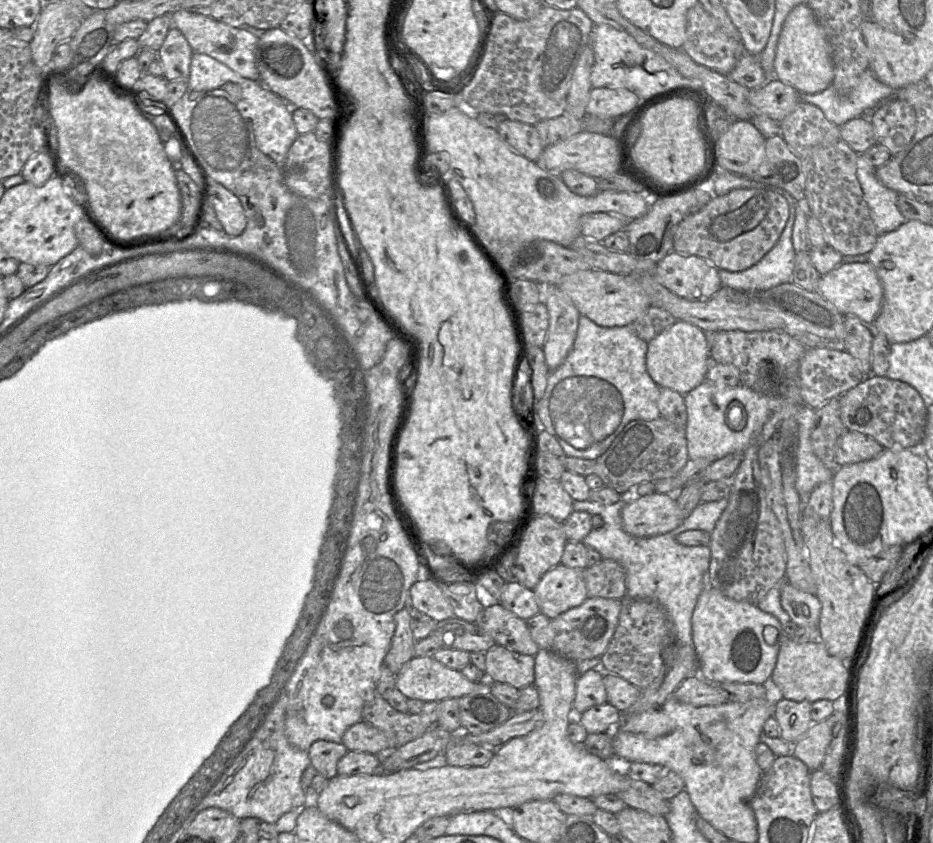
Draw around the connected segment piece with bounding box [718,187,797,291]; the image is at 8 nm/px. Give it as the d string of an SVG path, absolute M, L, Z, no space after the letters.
M770 187L769 189L782 195L788 202L789 218L786 226L774 247L752 267L737 272L718 270L722 287L729 287L741 291L760 291L791 281L796 257L792 243L792 231L796 218L797 201L792 195L786 193L786 191L780 187Z

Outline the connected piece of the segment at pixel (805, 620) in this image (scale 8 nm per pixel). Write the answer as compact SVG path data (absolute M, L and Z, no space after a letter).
M787 581L781 586L780 602L798 626L818 626L821 603L816 595L801 591Z

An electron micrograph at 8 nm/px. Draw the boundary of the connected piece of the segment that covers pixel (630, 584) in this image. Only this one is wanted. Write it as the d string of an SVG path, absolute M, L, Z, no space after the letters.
M728 498L700 503L684 519L682 524L669 533L639 538L623 529L621 512L626 502L620 499L610 505L602 505L591 500L573 501L574 511L584 511L591 516L599 515L603 526L592 529L583 539L587 547L594 548L603 557L620 563L626 571L626 596L637 599L653 599L665 609L669 621L669 643L673 640L678 649L692 643L691 620L700 594L708 587L710 553L707 548L682 545L677 541L680 533L702 530L712 533L723 511L728 506Z

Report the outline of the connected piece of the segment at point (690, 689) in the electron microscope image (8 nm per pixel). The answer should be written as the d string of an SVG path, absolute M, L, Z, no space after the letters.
M700 675L684 680L673 697L693 706L717 706L727 702L726 693L716 683L710 683Z

